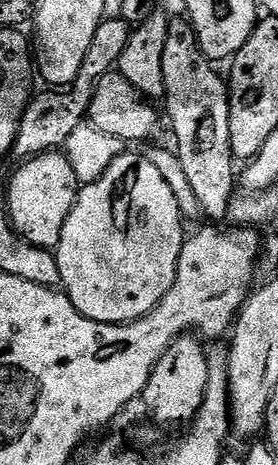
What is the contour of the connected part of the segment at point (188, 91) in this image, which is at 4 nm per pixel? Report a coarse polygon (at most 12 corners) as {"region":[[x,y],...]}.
{"region":[[167,25],[165,119],[202,214],[237,195],[229,83]]}

